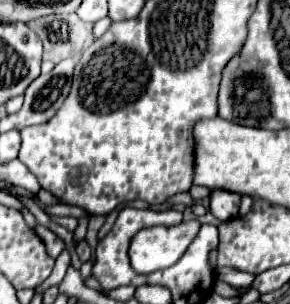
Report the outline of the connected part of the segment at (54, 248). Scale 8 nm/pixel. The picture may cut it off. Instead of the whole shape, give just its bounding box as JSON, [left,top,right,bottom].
[36,226,66,258]

